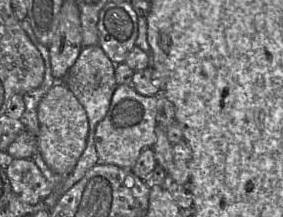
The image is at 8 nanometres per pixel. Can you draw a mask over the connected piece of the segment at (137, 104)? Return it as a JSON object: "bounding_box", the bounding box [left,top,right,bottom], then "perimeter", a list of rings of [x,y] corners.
{"bounding_box":[95,85,158,170],"perimeter":[[[118,85],[116,87],[107,114],[95,130],[98,163],[113,164],[132,170],[141,151],[145,148],[152,148],[155,142],[157,101],[158,95],[151,97],[140,95],[133,86]]]}

